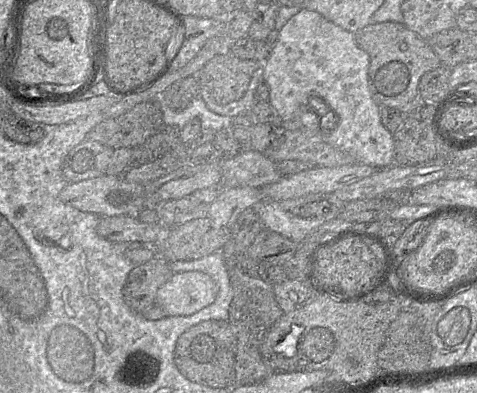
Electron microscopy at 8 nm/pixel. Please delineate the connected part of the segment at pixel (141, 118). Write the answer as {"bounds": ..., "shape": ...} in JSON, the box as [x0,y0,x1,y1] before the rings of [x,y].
{"bounds":[87,98,163,148],"shape":[[[159,98],[139,103],[116,118],[103,119],[87,134],[87,139],[116,148],[135,148],[163,125]]]}

